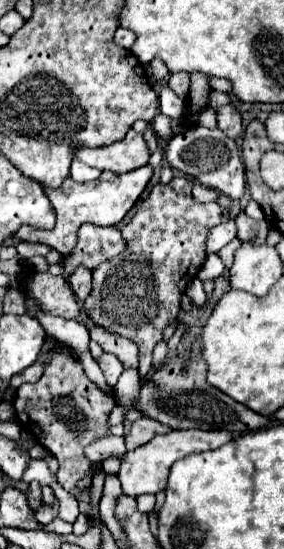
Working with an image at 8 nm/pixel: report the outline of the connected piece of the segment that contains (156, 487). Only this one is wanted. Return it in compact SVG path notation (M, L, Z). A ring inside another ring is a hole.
M189 429L189 431L171 431L167 435L157 435L155 439L151 439L149 443L141 445L135 451L127 451L123 461L121 461L121 471L119 471L119 481L123 487L125 495L131 497L139 497L143 493L159 493L167 489L167 477L169 477L169 469L175 461L193 455L193 453L201 453L201 451L211 451L211 449L219 449L221 445L229 443L233 439L233 435L229 431L199 431L199 429Z

